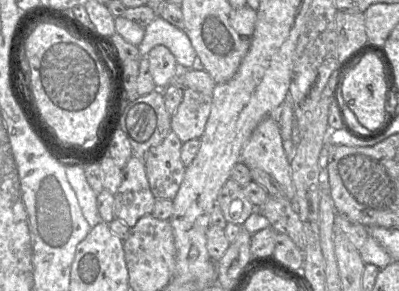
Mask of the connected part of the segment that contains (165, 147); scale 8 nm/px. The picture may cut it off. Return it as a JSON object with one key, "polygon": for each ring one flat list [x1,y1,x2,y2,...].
{"polygon":[[171,130,165,139,145,154,146,176,156,199,176,196,186,167,181,160,182,141]]}

